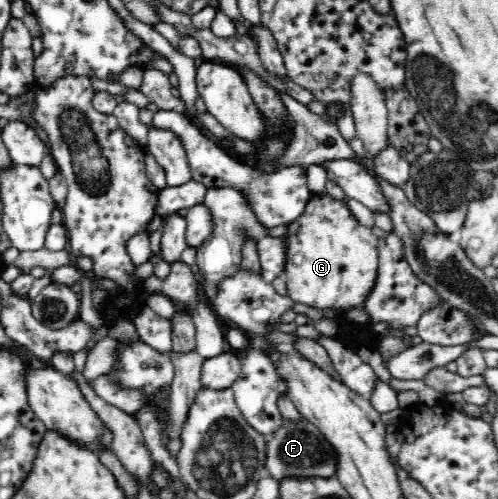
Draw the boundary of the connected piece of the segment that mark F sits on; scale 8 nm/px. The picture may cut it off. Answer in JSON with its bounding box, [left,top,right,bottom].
[266,419,337,481]

